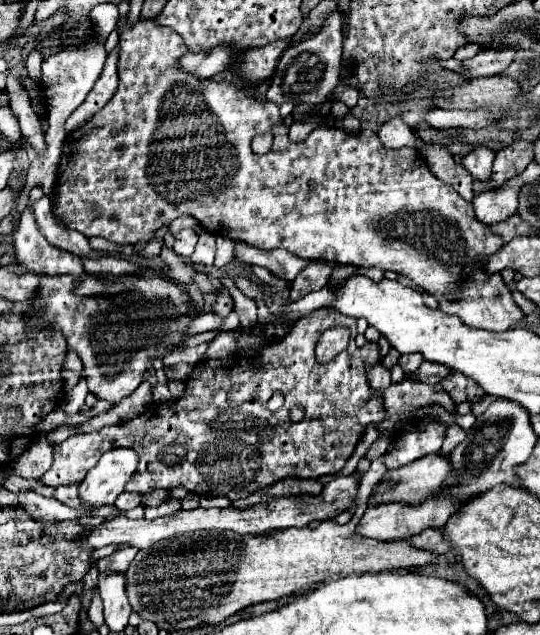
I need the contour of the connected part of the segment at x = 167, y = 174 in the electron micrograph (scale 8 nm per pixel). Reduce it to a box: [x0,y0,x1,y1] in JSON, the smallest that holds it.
[56,16,524,332]

